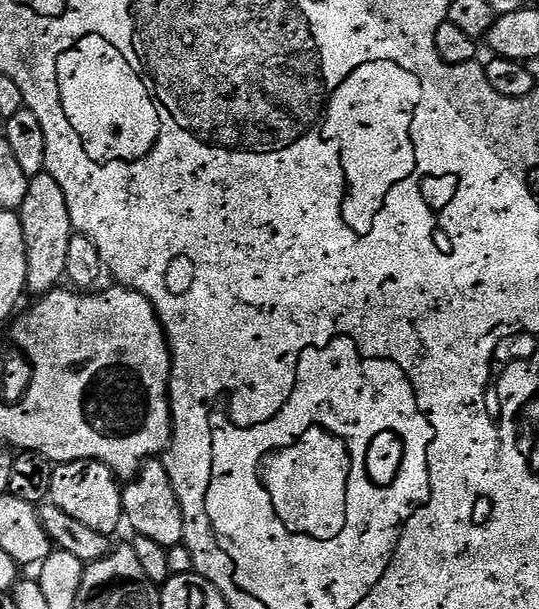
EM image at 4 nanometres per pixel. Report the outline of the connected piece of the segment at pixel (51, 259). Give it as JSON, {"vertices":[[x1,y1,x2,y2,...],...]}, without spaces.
{"vertices":[[47,170,29,179,26,198,22,198,18,215,22,222,22,234,26,238,27,291,35,294,50,292,65,279,66,258,74,229,70,222,66,194,62,194,62,186,54,182]]}

